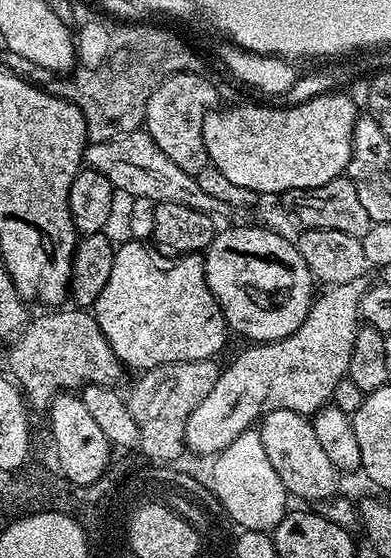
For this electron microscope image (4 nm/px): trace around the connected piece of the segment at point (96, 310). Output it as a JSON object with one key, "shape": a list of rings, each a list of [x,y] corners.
{"shape":[[[126,241],[123,247],[115,250],[108,285],[104,285],[92,308],[94,320],[100,325],[112,353],[116,353],[123,368],[135,367],[138,373],[151,371],[172,361],[200,361],[218,357],[226,343],[228,328],[212,289],[208,289],[205,258],[198,253],[179,255],[171,267],[157,267],[146,246],[142,241]]]}

